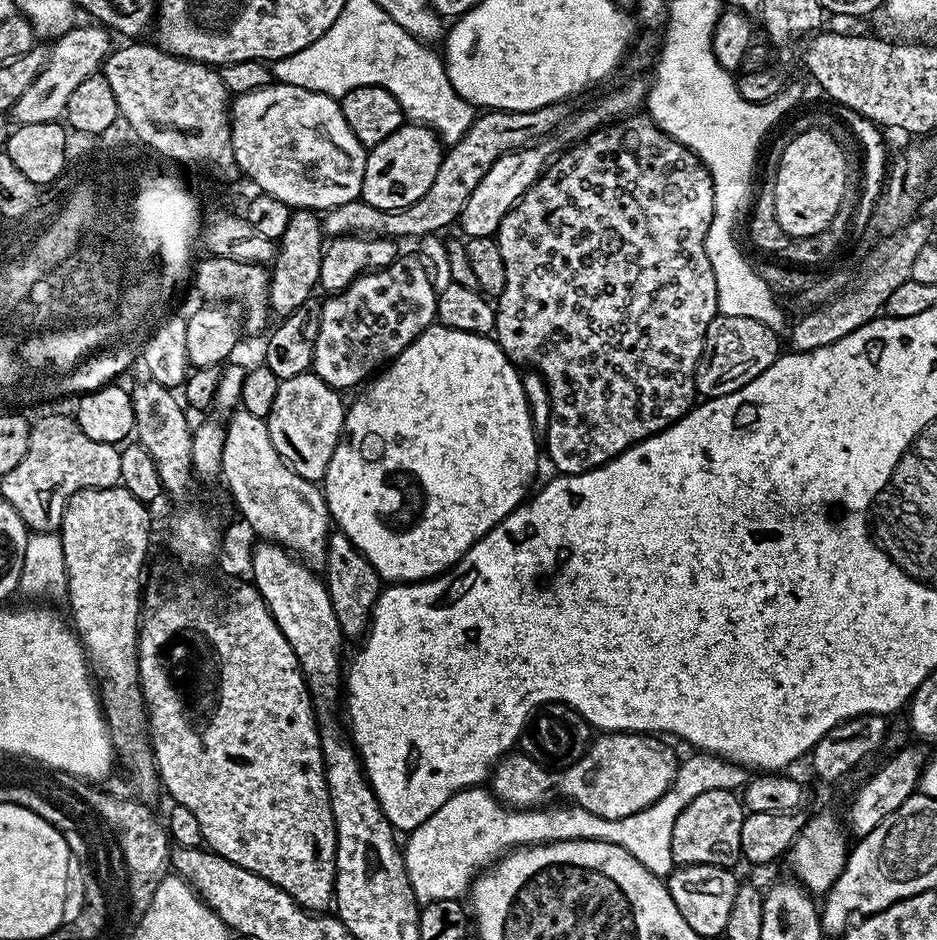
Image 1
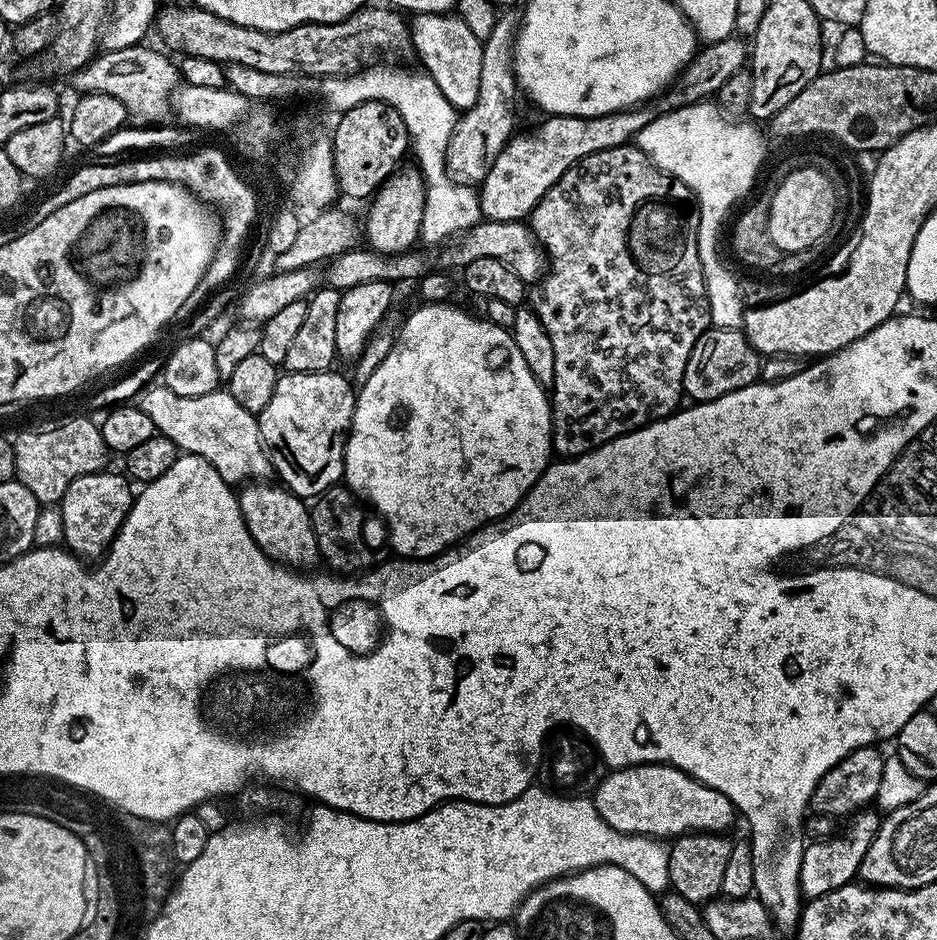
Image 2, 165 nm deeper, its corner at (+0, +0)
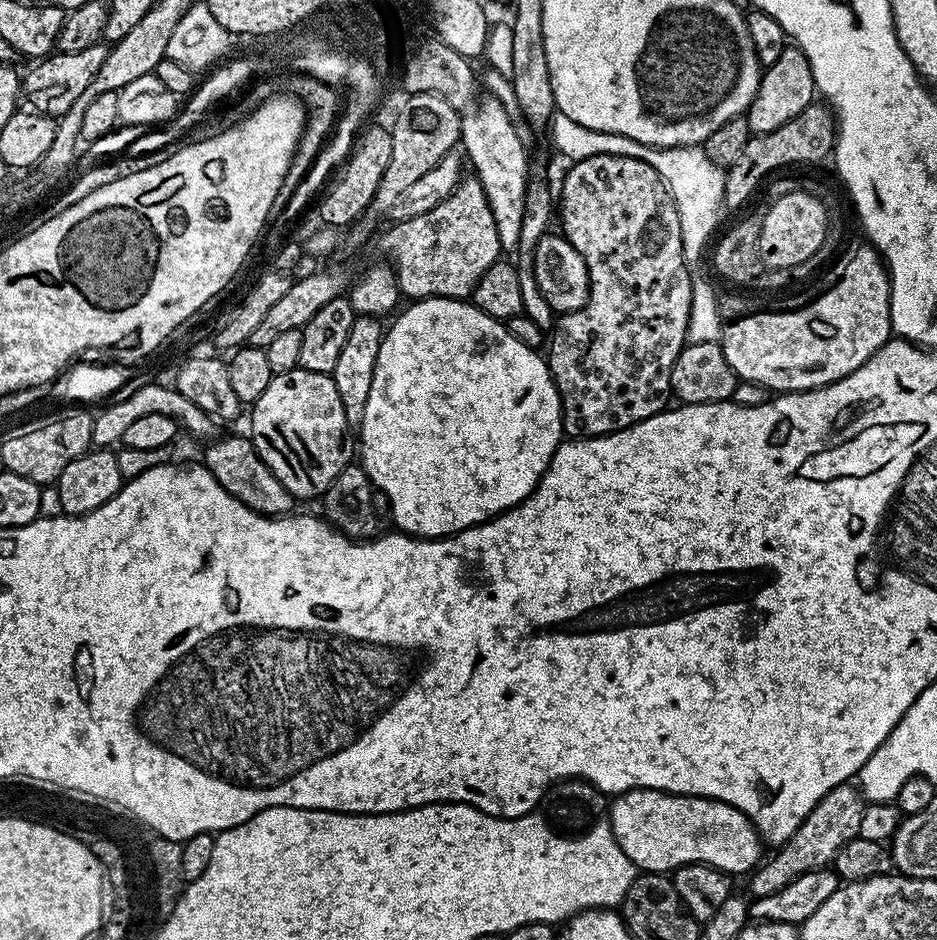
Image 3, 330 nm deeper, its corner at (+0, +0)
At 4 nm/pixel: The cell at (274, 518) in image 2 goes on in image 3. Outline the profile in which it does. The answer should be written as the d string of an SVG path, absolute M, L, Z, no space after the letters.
M247 435L224 436L213 439L212 444L204 452L203 467L223 486L227 492L238 502L245 504L250 510L254 510L260 516L287 516L293 511L294 497L278 482L278 478L262 462L262 458L256 453L256 447Z

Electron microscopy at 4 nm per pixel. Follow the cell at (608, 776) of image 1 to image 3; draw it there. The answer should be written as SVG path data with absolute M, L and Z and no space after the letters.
M635 788L621 792L606 812L607 823L612 826L612 833L626 850L626 858L634 862L644 874L671 874L684 864L708 864L719 872L737 874L751 873L761 863L760 848L762 841L756 833L756 827L734 806L707 796L677 796L674 792L659 792L653 788Z

